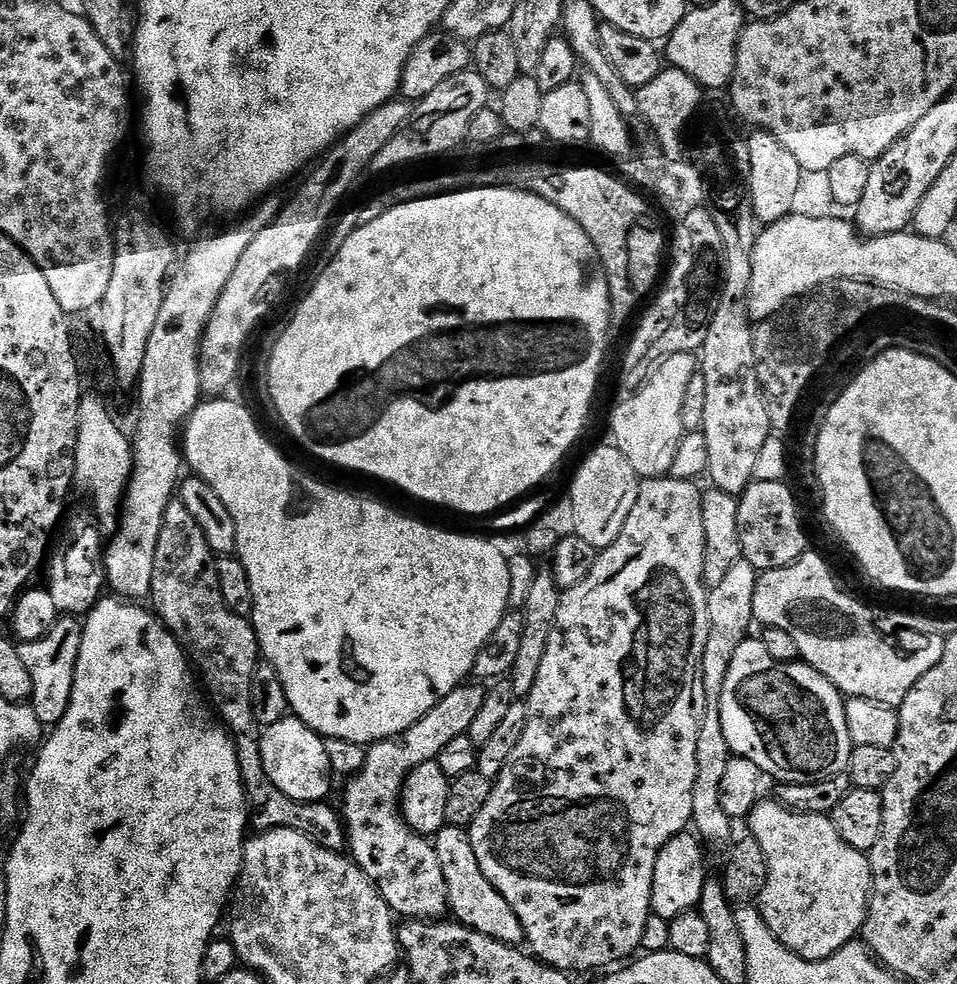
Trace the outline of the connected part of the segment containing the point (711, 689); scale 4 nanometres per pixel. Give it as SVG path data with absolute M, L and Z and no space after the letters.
M741 558L734 566L730 566L726 578L722 578L722 582L718 582L718 586L708 593L708 641L702 665L704 711L698 734L698 746L701 750L707 749L711 740L718 746L726 745L726 734L722 734L722 718L720 717L722 686L738 646L749 635L748 627L754 624L752 603L757 579L756 568Z

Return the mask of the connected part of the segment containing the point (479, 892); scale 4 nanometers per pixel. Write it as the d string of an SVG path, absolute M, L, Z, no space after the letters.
M445 826L436 833L434 847L438 854L438 862L442 866L442 874L446 878L451 915L456 915L453 917L467 928L486 934L498 942L513 946L523 945L525 939L522 922L518 918L518 914L514 914L510 902L506 902L506 898L502 898L502 894L498 894L498 890L489 882L486 874L482 874L467 831Z

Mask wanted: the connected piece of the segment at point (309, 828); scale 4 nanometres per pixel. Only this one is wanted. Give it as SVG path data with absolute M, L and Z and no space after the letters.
M178 498L173 499L168 505L164 525L158 534L151 607L160 623L183 648L184 655L188 657L198 676L200 671L200 676L208 687L207 695L210 700L212 695L212 700L216 703L218 716L220 711L219 719L223 727L234 737L251 827L256 832L269 832L275 828L298 830L326 850L340 852L346 844L346 825L337 809L335 812L328 802L303 804L294 798L286 798L286 794L282 794L282 790L278 790L278 786L270 782L262 766L262 754L259 750L262 729L250 706L254 670L262 660L260 643L251 623L226 606L220 593L216 562L217 557L206 542L198 522L190 518L190 510L186 510L186 506Z

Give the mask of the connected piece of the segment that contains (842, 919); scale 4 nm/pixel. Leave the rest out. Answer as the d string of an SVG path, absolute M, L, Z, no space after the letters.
M776 798L757 800L746 818L746 824L747 831L756 839L758 846L762 846L762 854L766 854L768 859L768 877L758 907L772 933L803 960L825 960L842 946L853 943L868 917L868 902L874 883L869 857L854 850L854 846L842 842L838 830L834 830L827 815L794 812L791 808L785 808Z

